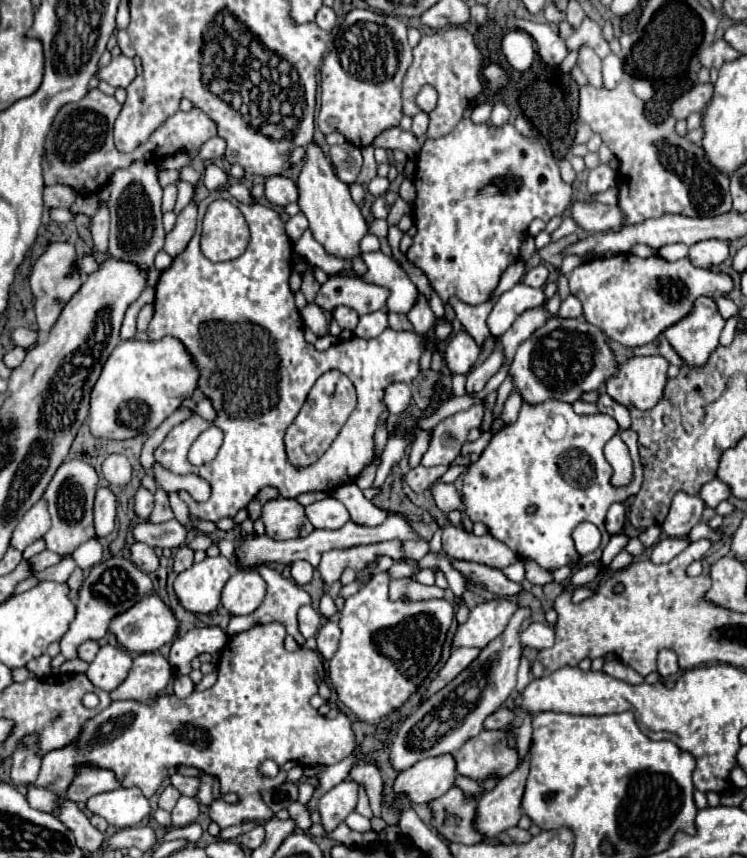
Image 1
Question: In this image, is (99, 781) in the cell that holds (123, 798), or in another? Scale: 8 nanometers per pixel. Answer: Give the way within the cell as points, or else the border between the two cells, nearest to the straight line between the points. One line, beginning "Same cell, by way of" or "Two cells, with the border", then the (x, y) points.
Two cells, with the border (86, 803), (91, 797), (94, 797), (95, 795), (100, 795), (106, 793), (107, 791), (114, 791), (115, 789), (120, 789), (122, 786)

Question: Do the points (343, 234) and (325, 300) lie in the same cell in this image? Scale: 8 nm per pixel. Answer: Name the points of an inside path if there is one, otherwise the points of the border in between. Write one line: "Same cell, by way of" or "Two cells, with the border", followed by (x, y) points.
Two cells, with the border (342, 274), (344, 276), (361, 278)

